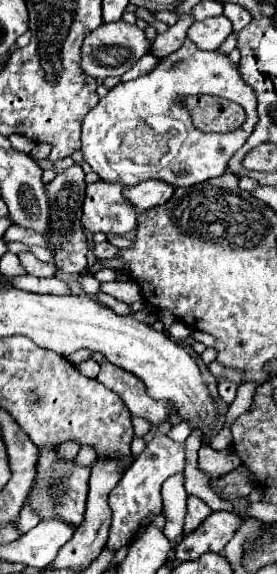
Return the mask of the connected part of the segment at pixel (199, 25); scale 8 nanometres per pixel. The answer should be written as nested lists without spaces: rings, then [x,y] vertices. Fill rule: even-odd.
[[[215,16],[215,18],[205,18],[201,22],[195,22],[187,36],[195,42],[199,50],[217,50],[225,38],[231,34],[231,22],[225,16]]]

